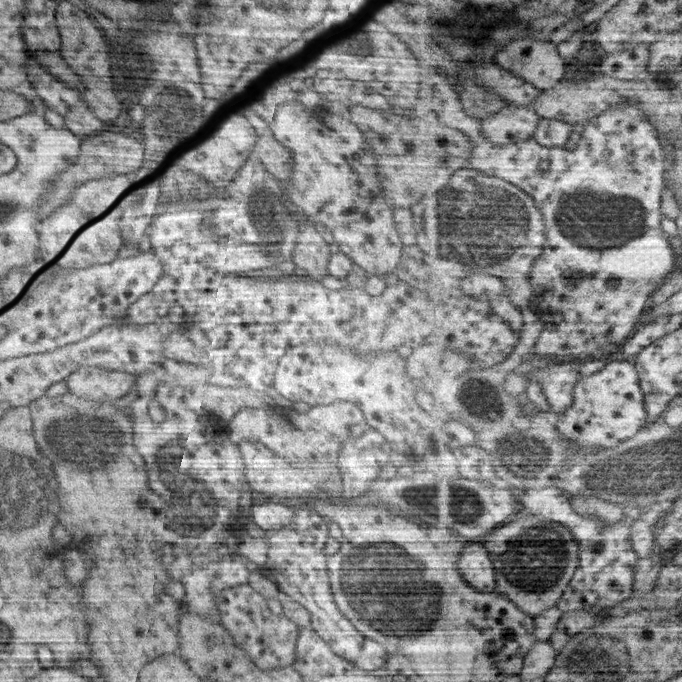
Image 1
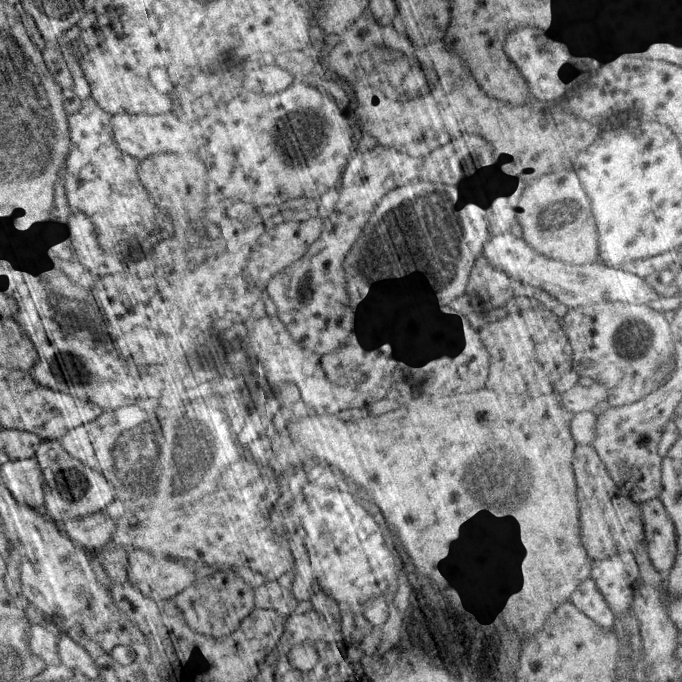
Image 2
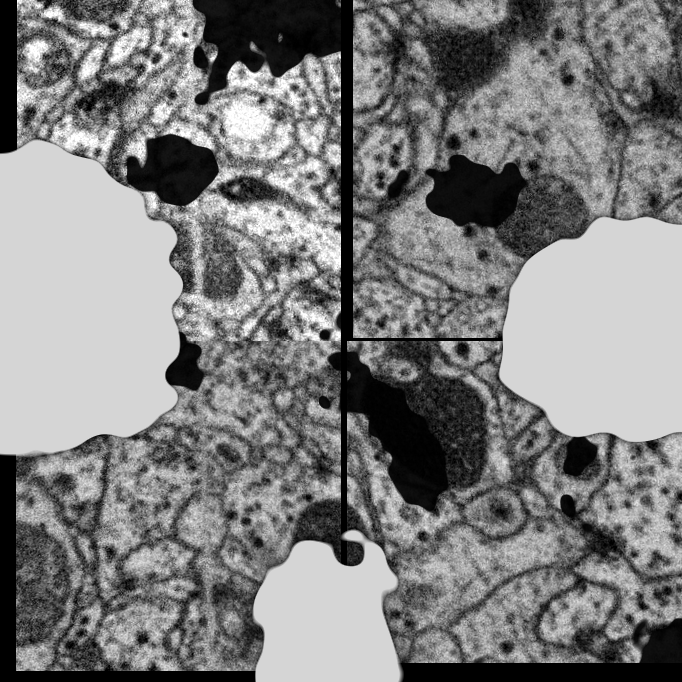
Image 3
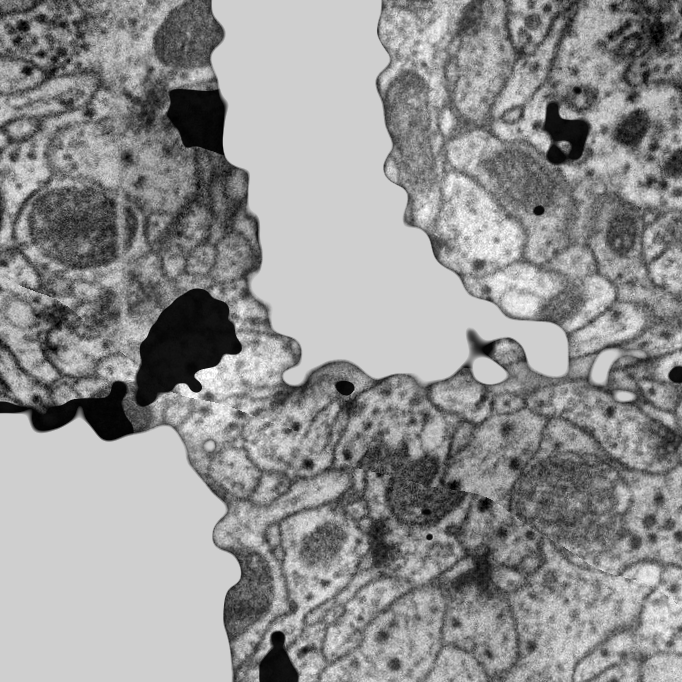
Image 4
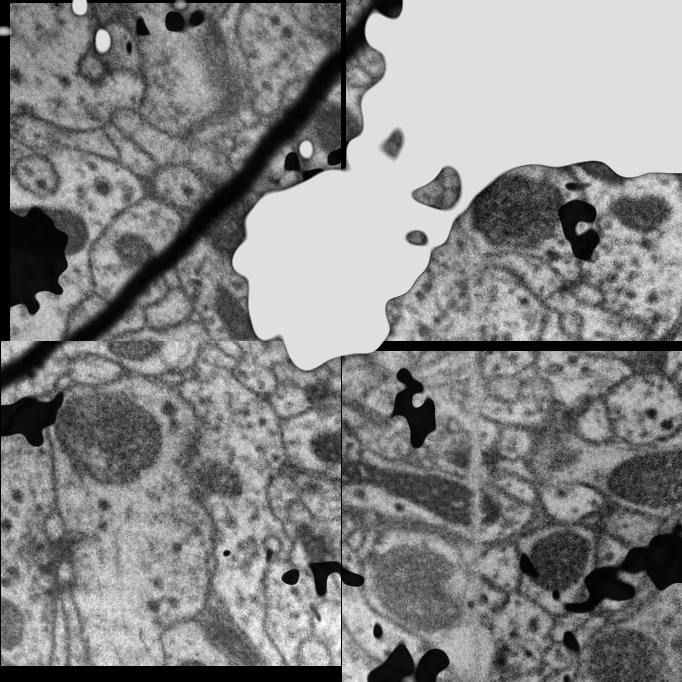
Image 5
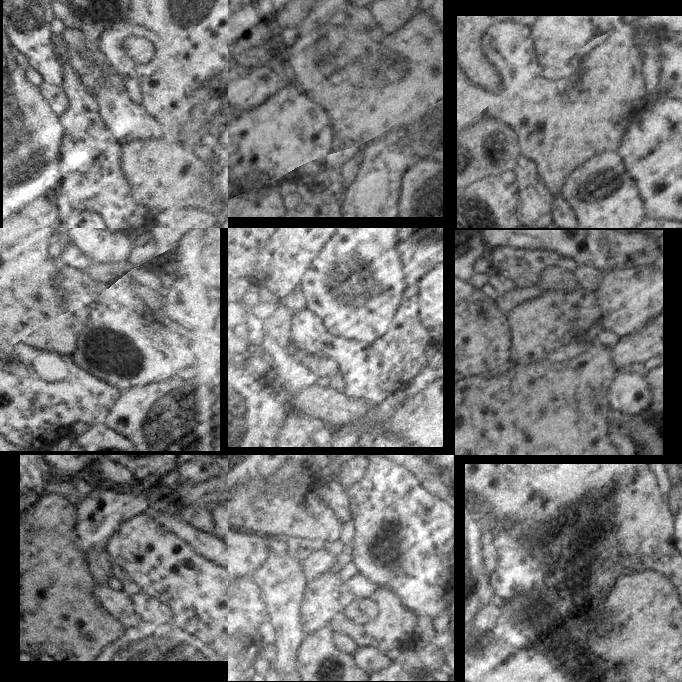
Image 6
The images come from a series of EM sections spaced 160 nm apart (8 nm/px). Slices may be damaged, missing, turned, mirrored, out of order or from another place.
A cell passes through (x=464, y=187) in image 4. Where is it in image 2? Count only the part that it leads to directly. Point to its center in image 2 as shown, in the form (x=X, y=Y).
(x=557, y=217)

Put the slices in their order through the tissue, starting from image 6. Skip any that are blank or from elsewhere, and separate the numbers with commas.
6, 2, 3, 5, 1, 4

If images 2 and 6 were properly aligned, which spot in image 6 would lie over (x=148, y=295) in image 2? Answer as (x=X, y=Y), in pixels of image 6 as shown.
(x=169, y=267)

